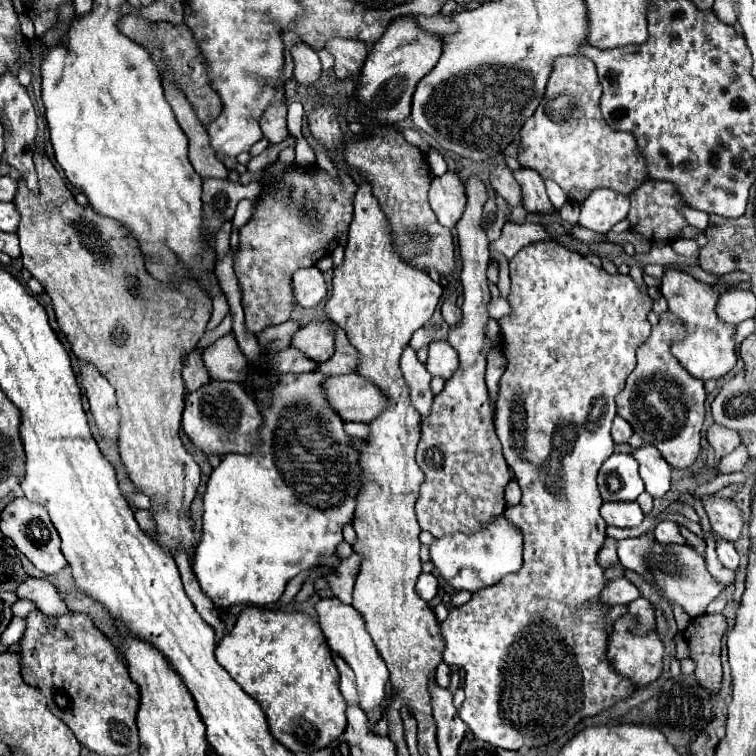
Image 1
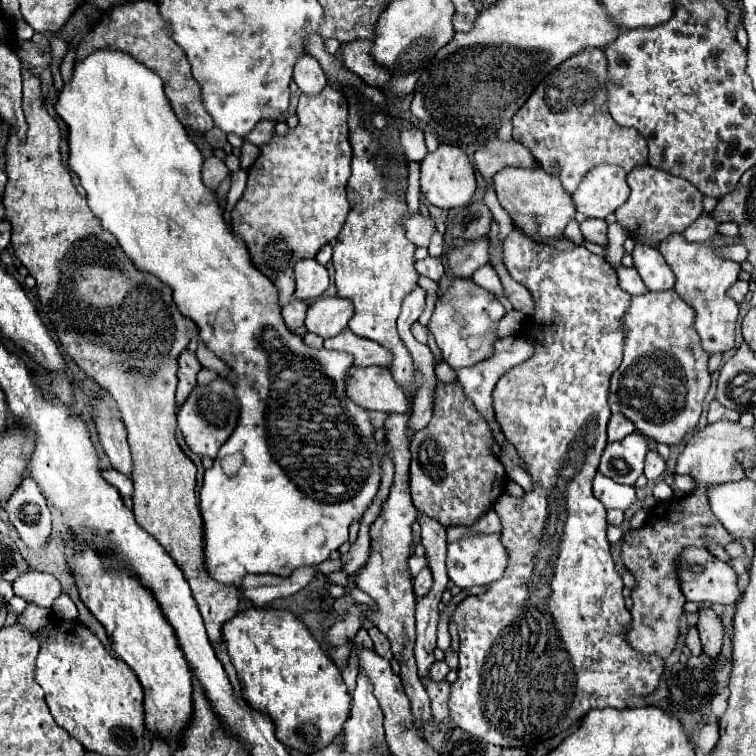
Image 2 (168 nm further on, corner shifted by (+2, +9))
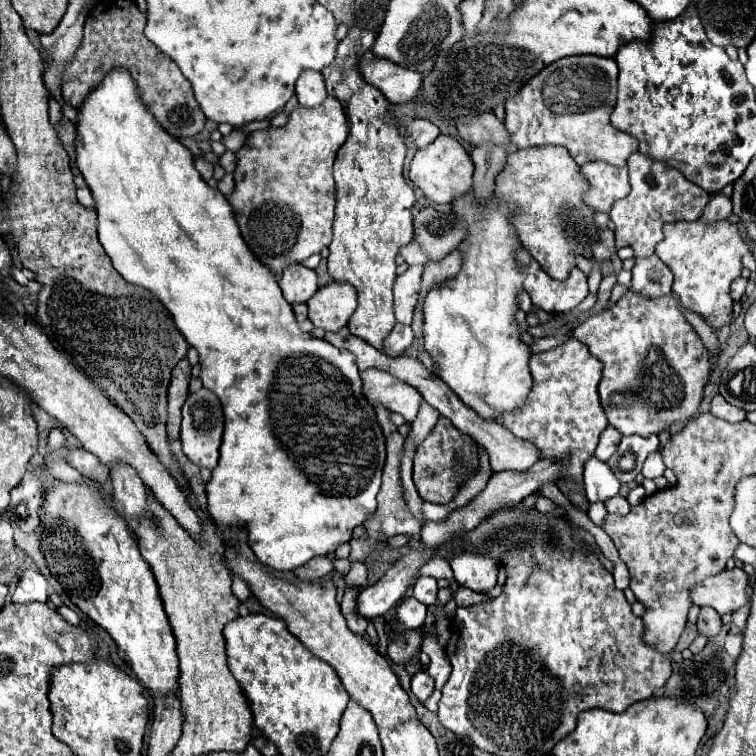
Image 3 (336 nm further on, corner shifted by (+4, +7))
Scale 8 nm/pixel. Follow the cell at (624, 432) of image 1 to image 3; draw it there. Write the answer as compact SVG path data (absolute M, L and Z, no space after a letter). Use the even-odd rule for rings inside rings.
M607 425L605 431L601 433L601 439L599 439L599 445L597 445L595 457L601 459L601 461L607 461L607 459L615 453L615 449L617 449L621 437L623 437L623 435L621 435L613 425Z

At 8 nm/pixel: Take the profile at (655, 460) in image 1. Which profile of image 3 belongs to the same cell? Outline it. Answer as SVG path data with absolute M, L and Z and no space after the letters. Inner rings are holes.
M655 451L655 453L651 453L651 455L645 459L641 473L643 473L647 479L655 479L655 477L661 477L663 471L665 471L663 457L661 457L659 451Z

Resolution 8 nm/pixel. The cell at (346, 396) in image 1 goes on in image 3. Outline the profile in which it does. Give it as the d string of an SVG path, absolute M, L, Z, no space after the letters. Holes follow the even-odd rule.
M379 369L363 371L361 379L363 395L373 407L379 403L393 413L401 413L407 423L413 423L421 405L421 395L417 389L405 385L403 381L397 381L393 375Z

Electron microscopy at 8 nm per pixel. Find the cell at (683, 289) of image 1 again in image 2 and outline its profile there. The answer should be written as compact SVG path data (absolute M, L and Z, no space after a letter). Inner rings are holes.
M671 233L667 239L659 243L659 251L665 257L667 265L673 269L677 283L675 291L679 291L679 297L685 299L695 309L695 329L701 337L703 349L713 353L725 353L735 343L735 327L737 327L737 315L739 307L737 303L727 295L729 287L737 281L737 275L741 271L741 265L721 257L717 251L725 247L725 243L707 239L703 243L691 243L683 239L681 233Z

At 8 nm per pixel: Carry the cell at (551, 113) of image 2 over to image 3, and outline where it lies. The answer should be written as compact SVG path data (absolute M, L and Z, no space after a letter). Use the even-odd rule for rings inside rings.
M577 55L555 61L545 67L513 101L505 103L505 129L517 149L561 145L577 165L605 161L615 167L625 167L629 155L639 149L635 137L615 129L609 115L617 93L617 65L611 57ZM559 111L573 111L561 113Z

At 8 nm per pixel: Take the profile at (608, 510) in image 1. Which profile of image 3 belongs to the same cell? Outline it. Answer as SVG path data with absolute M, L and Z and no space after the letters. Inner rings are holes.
M591 457L585 463L583 485L585 485L585 495L591 503L613 499L619 493L619 487L621 487L617 477L611 473L609 465L599 461L597 457Z

